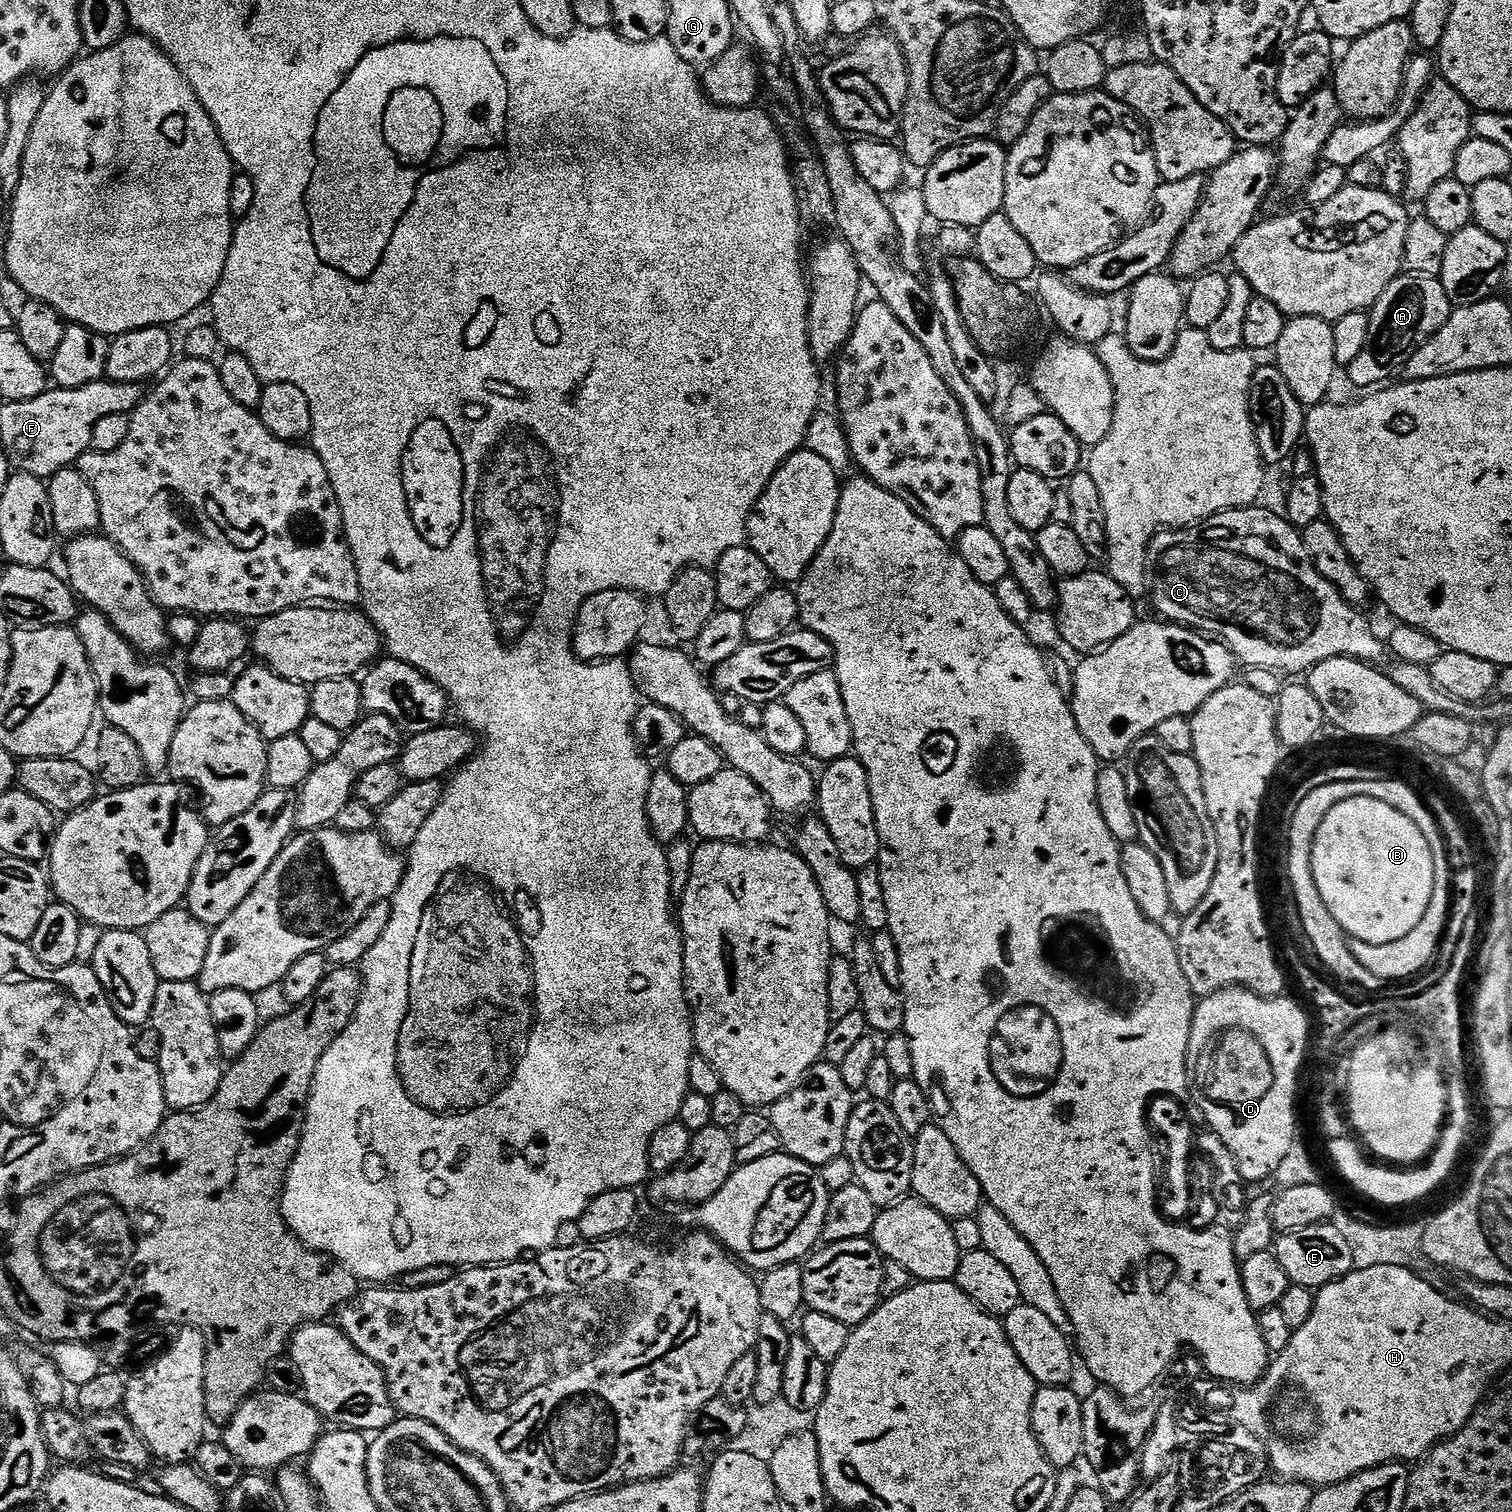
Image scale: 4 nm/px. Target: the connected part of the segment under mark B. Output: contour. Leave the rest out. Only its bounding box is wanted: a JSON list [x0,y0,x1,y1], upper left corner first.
[1312,798,1436,944]

